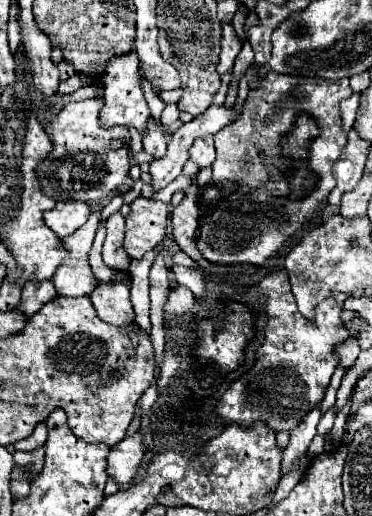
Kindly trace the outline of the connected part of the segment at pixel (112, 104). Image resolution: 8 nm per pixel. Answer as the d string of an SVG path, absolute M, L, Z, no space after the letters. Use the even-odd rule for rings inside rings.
M130 50L130 54L124 54L122 58L112 58L108 62L108 68L102 76L106 82L104 86L104 100L106 106L100 112L100 126L102 128L112 128L112 126L134 126L140 134L144 134L146 120L150 116L150 108L142 96L140 84L138 84L138 54Z

